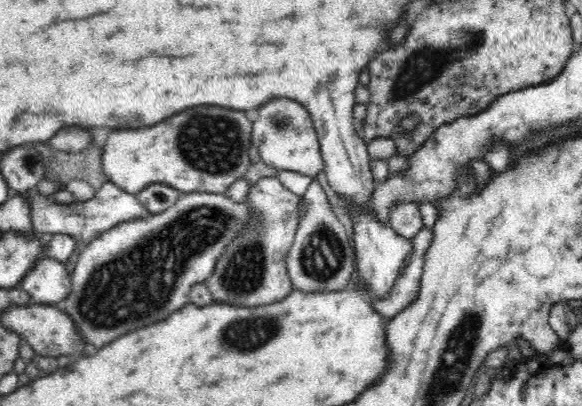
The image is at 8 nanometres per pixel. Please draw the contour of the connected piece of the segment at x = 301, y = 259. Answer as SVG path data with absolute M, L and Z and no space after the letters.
M312 181L303 200L302 215L294 238L293 246L287 254L287 271L291 277L292 289L303 292L342 290L347 287L356 271L356 257L351 238L345 226L335 217L327 201L325 190L319 182Z

